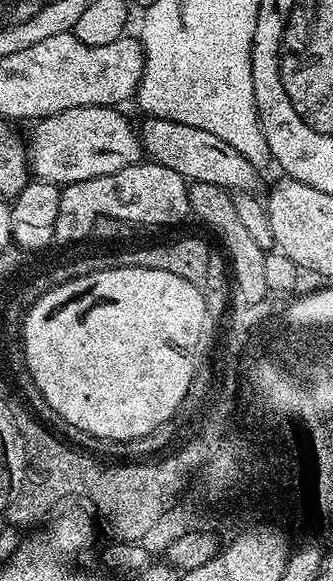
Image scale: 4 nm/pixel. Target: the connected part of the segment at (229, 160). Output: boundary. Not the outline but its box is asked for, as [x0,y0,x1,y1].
[139,117,258,192]

